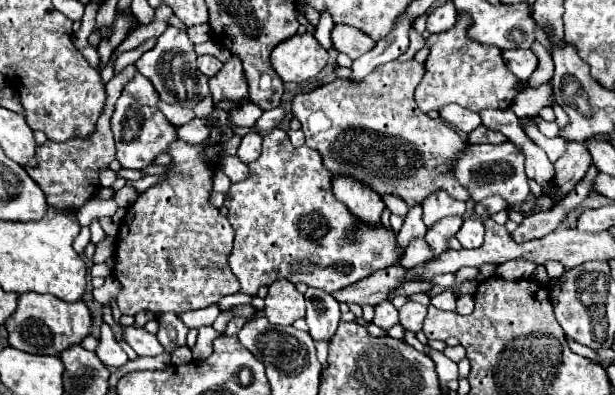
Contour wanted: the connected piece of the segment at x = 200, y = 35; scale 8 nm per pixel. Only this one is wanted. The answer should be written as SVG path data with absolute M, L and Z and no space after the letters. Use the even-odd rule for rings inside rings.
M199 24L199 26L195 26L195 28L189 28L187 34L189 34L189 40L191 40L193 44L203 44L203 42L207 42L207 40L211 38L207 24Z

